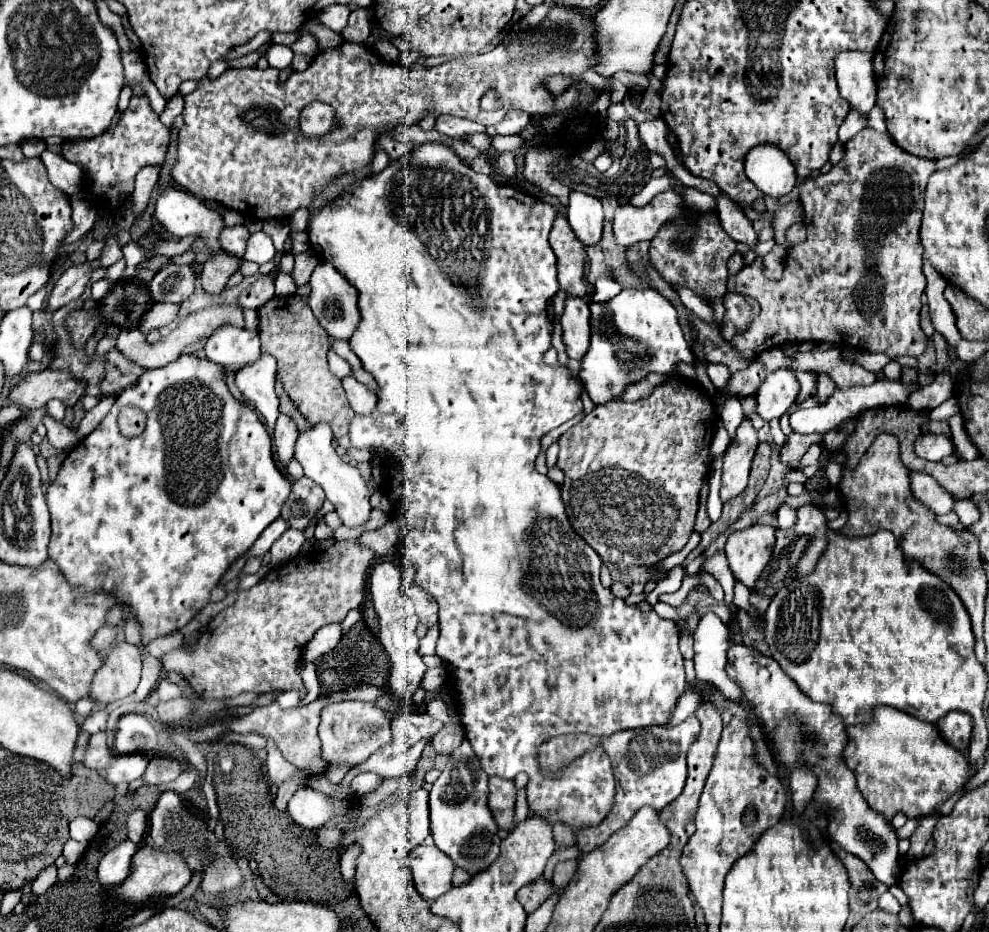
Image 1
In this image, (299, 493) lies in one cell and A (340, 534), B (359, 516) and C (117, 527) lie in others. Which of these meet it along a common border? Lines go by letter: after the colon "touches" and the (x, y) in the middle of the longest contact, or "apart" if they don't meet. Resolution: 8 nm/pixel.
A: apart
B: touches (316, 484)
C: touches (286, 497)

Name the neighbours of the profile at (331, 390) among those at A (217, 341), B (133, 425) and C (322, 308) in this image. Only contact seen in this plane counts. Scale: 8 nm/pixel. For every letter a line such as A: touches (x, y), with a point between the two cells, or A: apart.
A: touches (259, 341)
B: apart
C: touches (317, 320)

